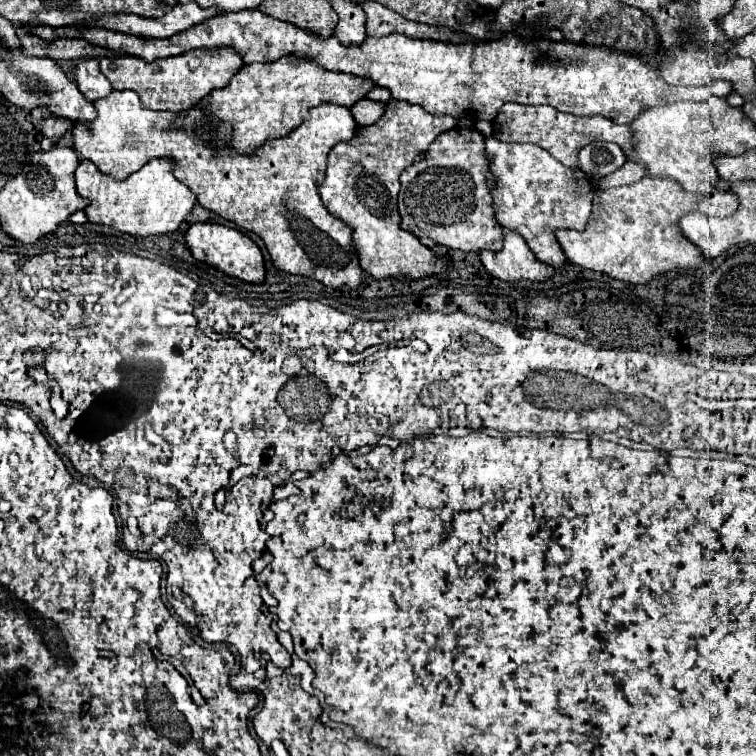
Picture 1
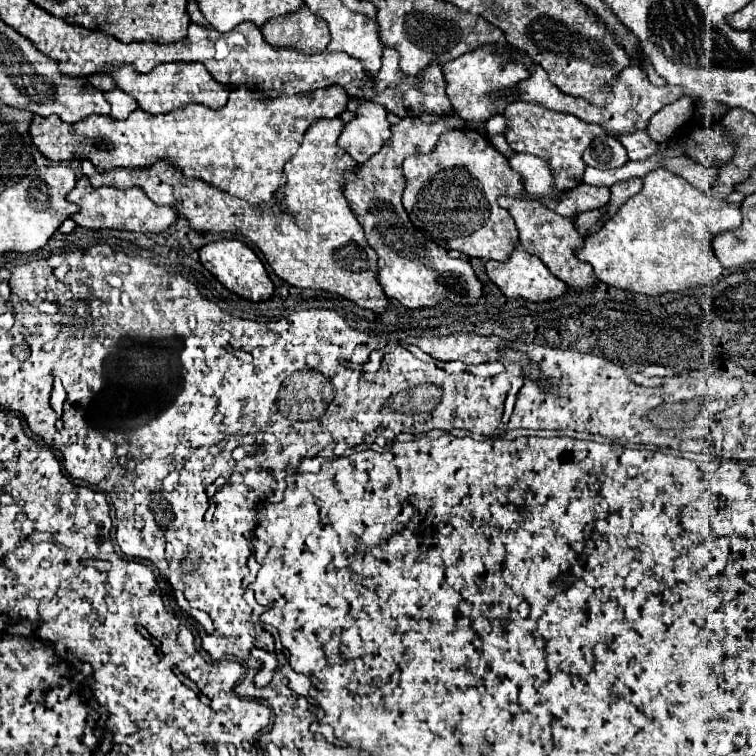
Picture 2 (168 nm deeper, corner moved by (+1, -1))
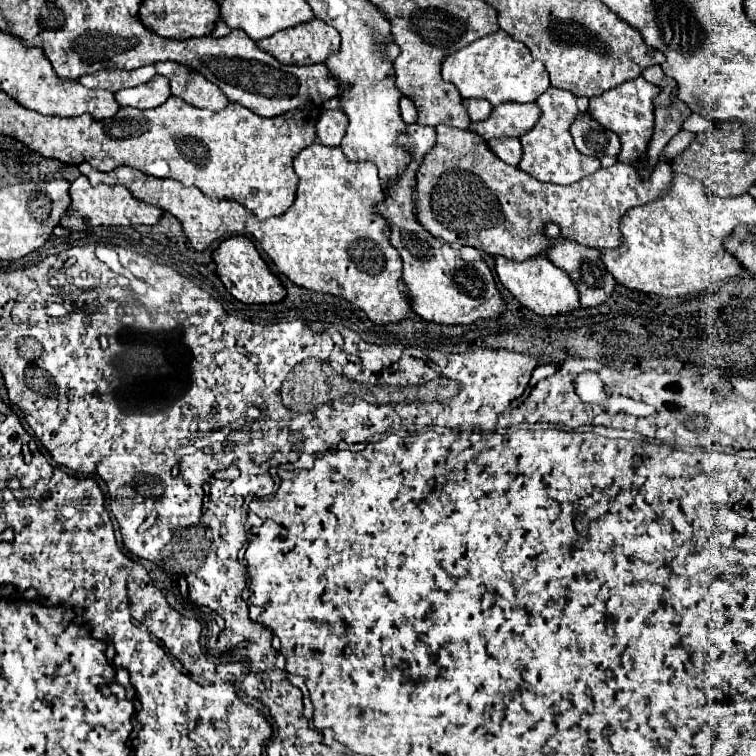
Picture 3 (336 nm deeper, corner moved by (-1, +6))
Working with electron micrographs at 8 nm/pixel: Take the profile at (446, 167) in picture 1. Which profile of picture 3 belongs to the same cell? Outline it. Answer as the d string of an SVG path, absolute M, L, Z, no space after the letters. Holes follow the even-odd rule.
M437 126L435 130L437 130L437 144L417 170L417 184L415 184L417 222L429 234L433 234L435 238L441 238L443 242L473 246L485 254L505 256L517 262L545 252L549 244L545 240L543 226L547 222L559 224L561 234L565 238L577 240L583 246L615 248L621 240L621 234L619 234L621 216L633 206L641 206L655 200L661 192L665 192L665 188L671 182L671 166L667 162L659 162L649 180L641 180L635 166L617 162L611 168L599 168L595 174L585 176L571 186L539 182L537 178L531 178L531 174L523 172L521 168L499 160L479 134L471 130L457 130L451 126Z

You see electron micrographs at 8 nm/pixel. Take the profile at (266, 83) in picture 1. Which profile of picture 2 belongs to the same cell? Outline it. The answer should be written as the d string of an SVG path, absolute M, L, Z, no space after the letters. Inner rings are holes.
M241 87L229 93L229 101L221 109L209 109L205 105L191 103L187 107L175 109L173 113L161 113L161 115L151 115L145 113L143 109L133 111L127 119L117 121L109 115L91 115L83 121L77 121L73 125L67 125L59 121L57 115L51 117L41 117L33 115L33 121L29 125L29 133L33 139L33 145L51 161L91 161L99 173L115 169L115 167L127 167L127 169L143 169L151 167L157 161L165 161L173 165L179 173L183 173L183 185L189 179L201 179L225 193L231 193L239 199L245 199L247 203L253 205L267 205L283 187L285 187L285 173L283 167L285 163L297 153L305 131L313 121L319 119L329 119L337 117L345 111L349 97L341 87L329 87L329 89L319 89L309 95L279 95L275 99L265 99L259 97L257 91L251 91Z

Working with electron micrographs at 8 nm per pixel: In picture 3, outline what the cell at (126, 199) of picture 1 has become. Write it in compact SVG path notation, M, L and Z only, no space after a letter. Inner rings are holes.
M79 176L75 182L71 182L69 196L71 204L67 208L67 214L63 214L61 218L61 226L69 230L83 230L87 226L129 226L129 224L155 226L163 216L161 208L139 202L125 186L109 186L109 184L91 186L85 176Z

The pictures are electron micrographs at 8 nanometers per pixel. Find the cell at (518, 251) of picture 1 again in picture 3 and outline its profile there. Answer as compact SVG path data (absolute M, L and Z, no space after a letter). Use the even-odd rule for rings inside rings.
M503 256L495 258L495 272L501 280L501 284L529 310L541 314L541 316L555 316L561 312L569 312L579 308L579 292L573 286L571 278L559 270L547 256L535 256L527 258L523 262L513 262Z

